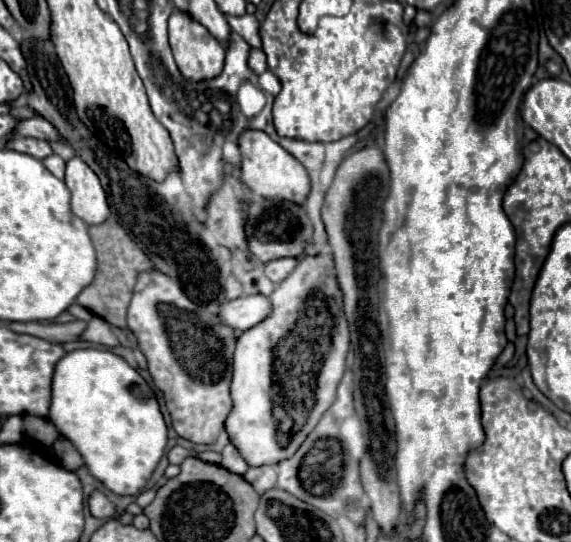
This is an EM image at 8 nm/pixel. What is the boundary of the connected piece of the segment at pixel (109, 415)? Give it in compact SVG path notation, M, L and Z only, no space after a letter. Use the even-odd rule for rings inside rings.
M79 348L57 362L49 420L79 450L89 474L117 496L139 494L167 448L167 424L151 386L109 350Z

